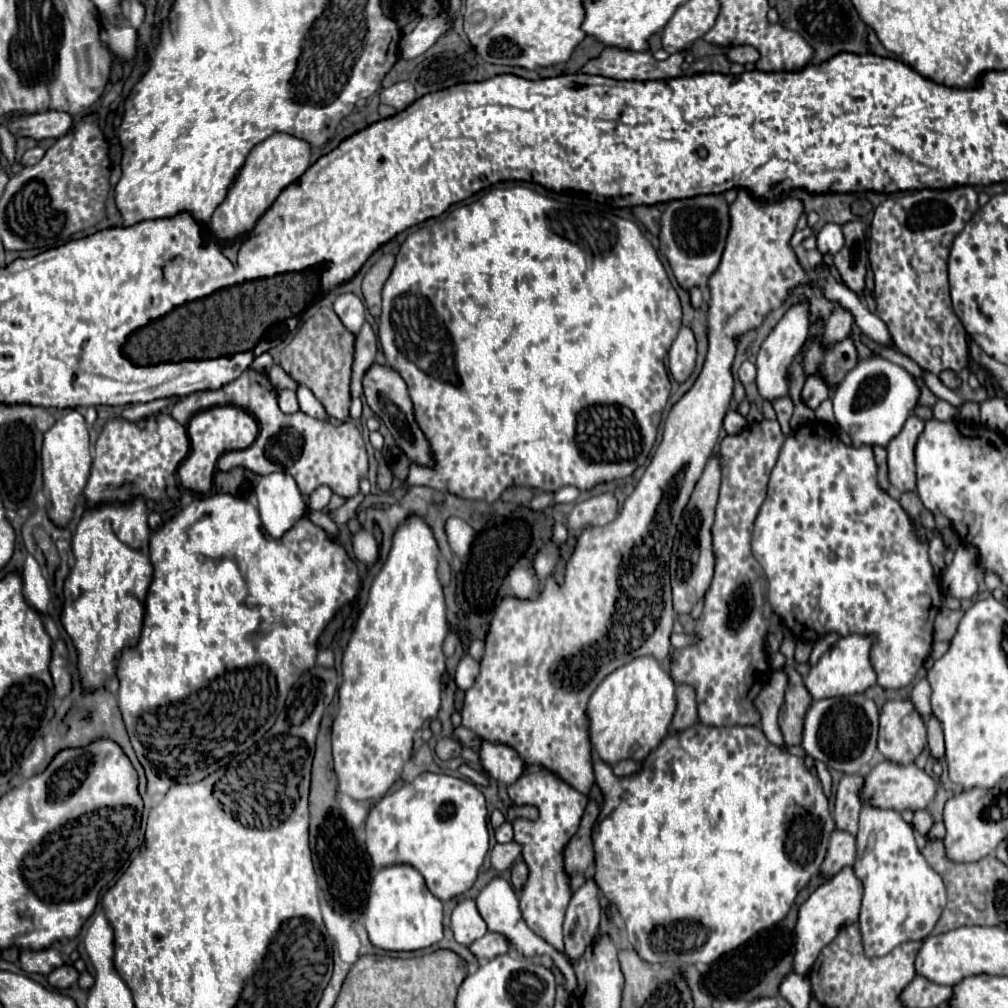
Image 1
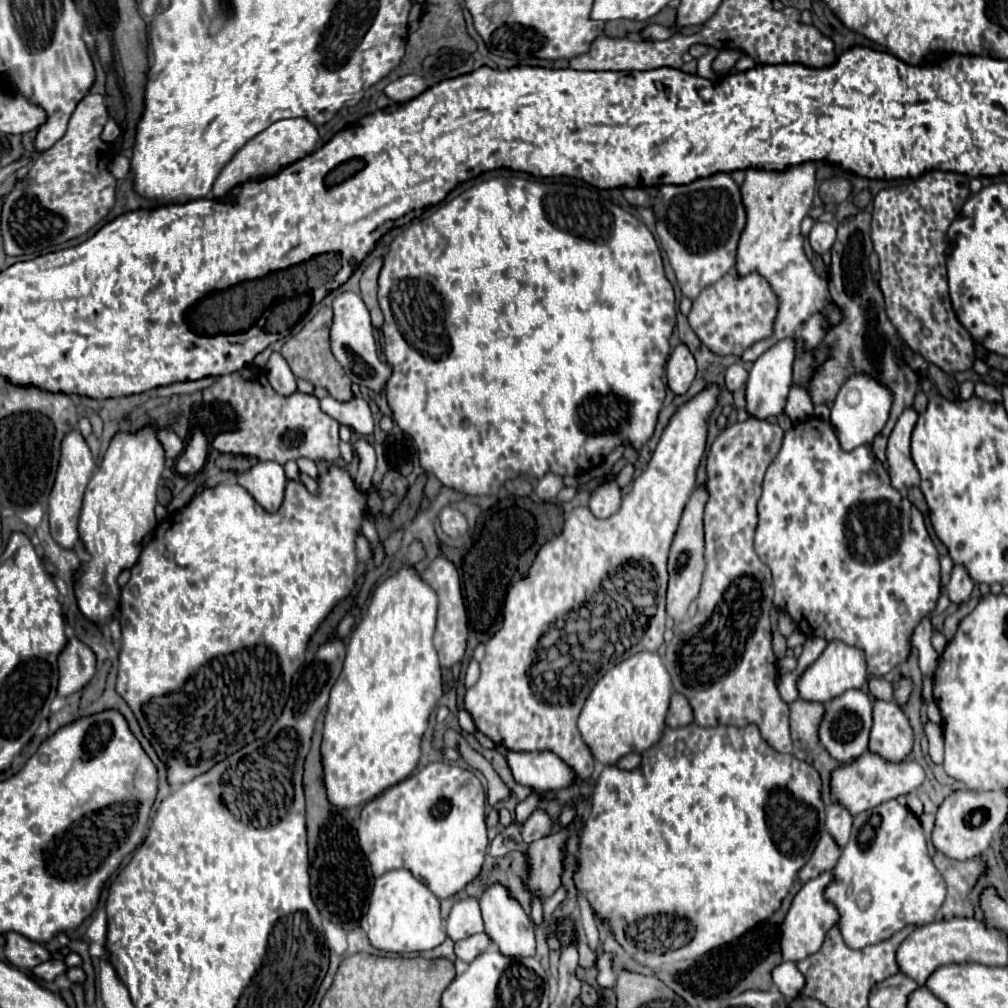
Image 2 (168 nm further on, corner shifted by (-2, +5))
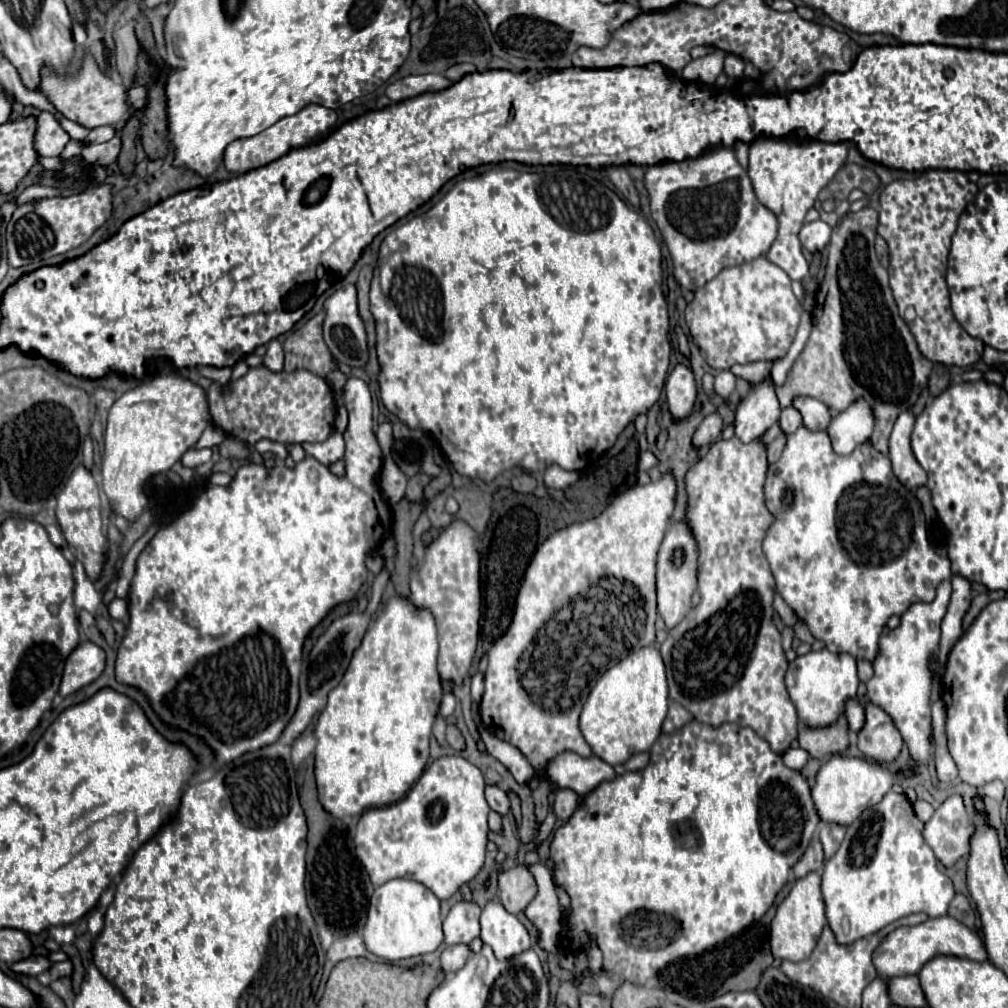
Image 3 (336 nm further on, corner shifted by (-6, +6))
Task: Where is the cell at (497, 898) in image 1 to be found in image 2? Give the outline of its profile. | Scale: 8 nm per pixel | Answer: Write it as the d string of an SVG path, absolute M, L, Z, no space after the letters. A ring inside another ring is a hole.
M501 884L489 886L483 892L479 904L481 904L483 922L485 922L485 934L499 948L499 952L503 956L533 956L535 954L533 926L531 926L527 914L523 912L523 908L509 896L509 892Z

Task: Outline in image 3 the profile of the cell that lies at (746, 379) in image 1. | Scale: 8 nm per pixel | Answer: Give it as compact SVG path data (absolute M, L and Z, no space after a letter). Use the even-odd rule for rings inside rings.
M721 371L715 375L715 393L723 399L727 399L735 391L737 377L731 371Z

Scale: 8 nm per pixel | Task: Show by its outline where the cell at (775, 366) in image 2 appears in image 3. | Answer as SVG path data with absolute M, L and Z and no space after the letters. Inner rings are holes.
M765 377L763 381L751 385L751 391L747 397L739 403L737 415L735 415L735 435L749 443L757 437L761 437L773 423L777 423L781 413L775 383L771 377Z

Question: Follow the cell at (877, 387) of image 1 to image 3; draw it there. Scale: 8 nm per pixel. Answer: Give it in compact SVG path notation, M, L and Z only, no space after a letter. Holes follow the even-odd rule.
M853 401L845 411L831 419L831 427L827 429L833 449L839 455L851 453L857 445L869 441L875 427L873 409L867 401Z

